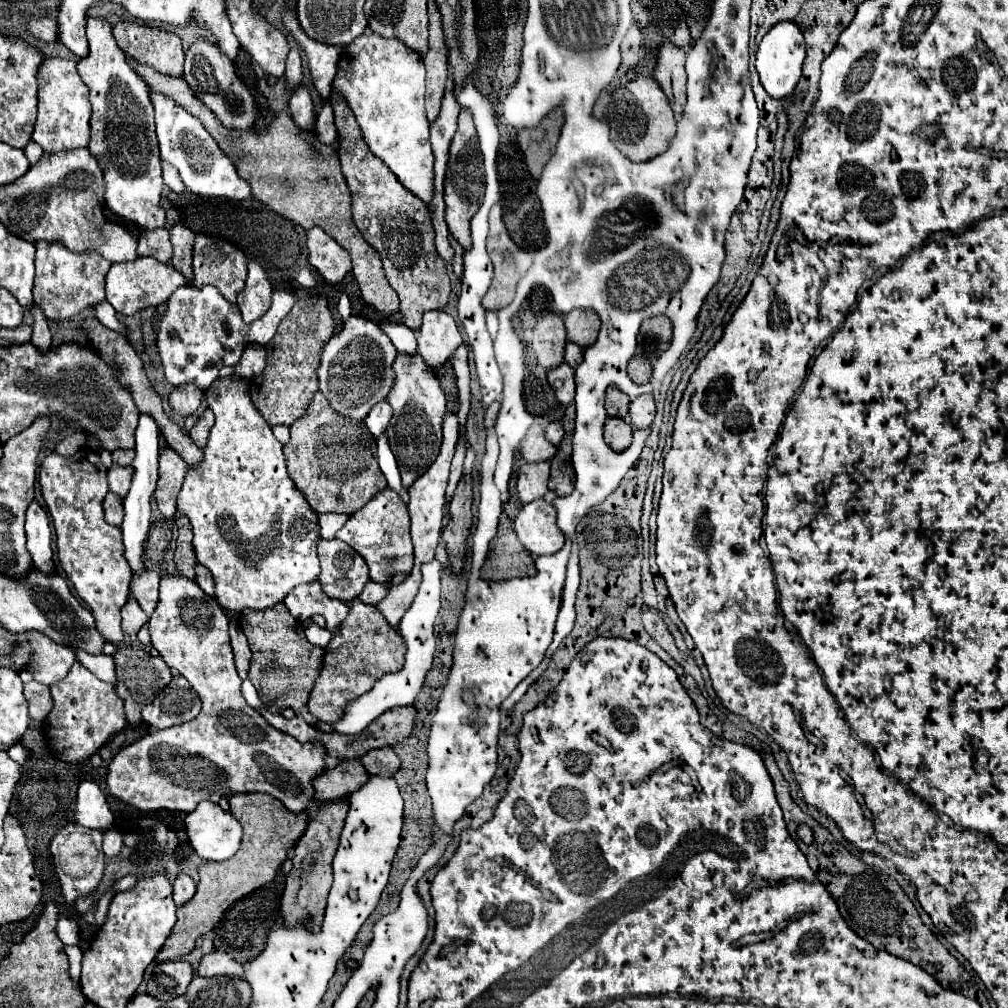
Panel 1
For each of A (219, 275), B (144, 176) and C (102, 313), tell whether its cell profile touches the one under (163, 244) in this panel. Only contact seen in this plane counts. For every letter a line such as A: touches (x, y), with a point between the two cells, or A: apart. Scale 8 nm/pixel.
A: apart
B: touches (155, 228)
C: apart

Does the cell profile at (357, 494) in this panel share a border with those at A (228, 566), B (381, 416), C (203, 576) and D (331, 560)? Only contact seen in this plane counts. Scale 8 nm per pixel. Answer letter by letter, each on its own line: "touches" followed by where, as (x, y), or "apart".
A: touches (295, 484)
B: touches (368, 429)
C: apart
D: apart

